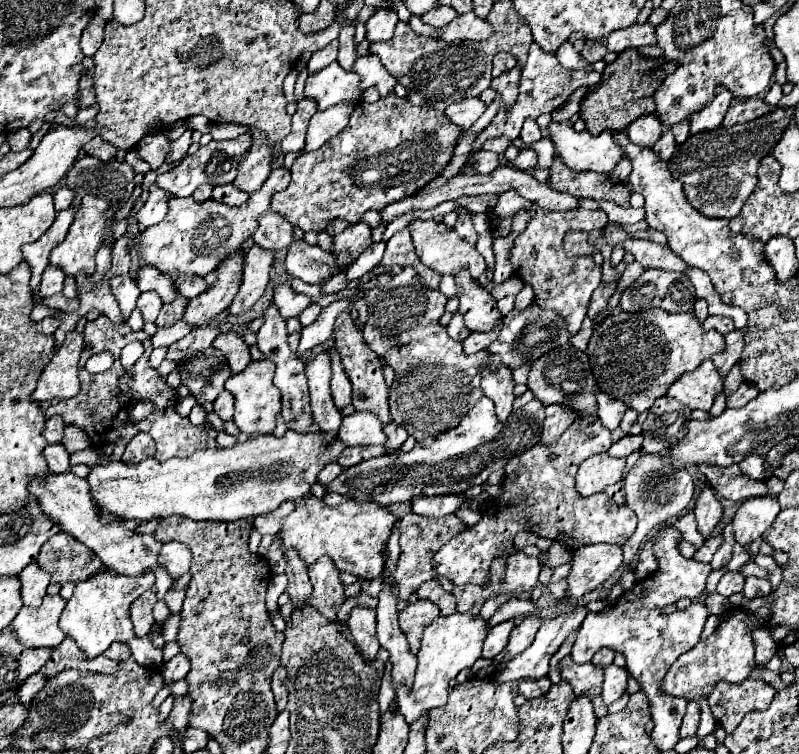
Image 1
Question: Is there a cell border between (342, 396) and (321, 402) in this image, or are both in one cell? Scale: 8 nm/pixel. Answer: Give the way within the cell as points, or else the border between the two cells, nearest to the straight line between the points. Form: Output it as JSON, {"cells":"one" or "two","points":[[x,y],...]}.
{"cells":"two","points":[[329,350],[331,356],[331,395],[334,404],[336,405],[336,408],[338,408],[338,410],[341,410]]}

